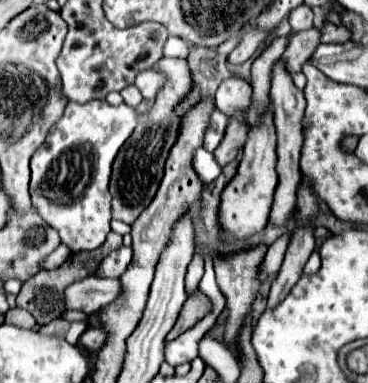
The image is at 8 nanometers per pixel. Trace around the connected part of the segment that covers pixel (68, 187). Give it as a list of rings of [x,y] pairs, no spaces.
[[[88,101],[84,105],[68,103],[64,115],[46,135],[46,141],[36,149],[34,157],[30,159],[32,179],[30,179],[30,195],[32,207],[38,215],[58,231],[62,245],[70,247],[72,253],[98,249],[108,231],[110,231],[110,193],[108,193],[108,179],[110,179],[110,165],[124,145],[124,141],[132,135],[136,127],[136,109],[128,107],[126,103],[112,107],[106,101]]]

